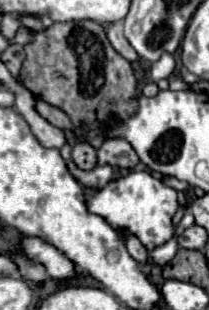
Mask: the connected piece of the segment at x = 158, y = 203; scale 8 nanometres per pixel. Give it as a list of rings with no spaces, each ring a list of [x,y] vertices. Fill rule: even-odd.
[[[131,172],[125,178],[111,180],[109,186],[95,192],[89,200],[89,212],[103,216],[107,224],[113,226],[117,232],[121,232],[121,228],[127,228],[143,242],[143,246],[147,246],[147,250],[165,244],[173,236],[171,220],[177,208],[177,190],[165,186],[159,178],[151,176],[149,172]]]

